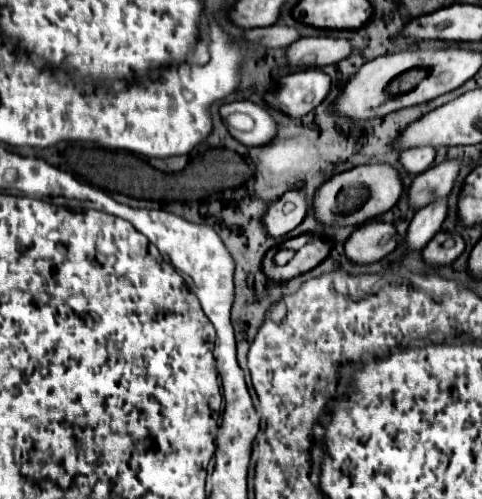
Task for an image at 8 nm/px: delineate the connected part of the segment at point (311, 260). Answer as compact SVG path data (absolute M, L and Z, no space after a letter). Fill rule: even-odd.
M303 234L303 236L297 236L297 238L283 240L279 246L281 248L293 248L295 256L285 266L275 266L271 262L271 258L273 258L271 250L265 254L263 270L267 270L267 278L275 278L275 282L287 282L287 280L291 280L299 274L309 272L319 262L323 262L323 258L331 250L329 240L325 240L321 236L313 236L313 234Z

